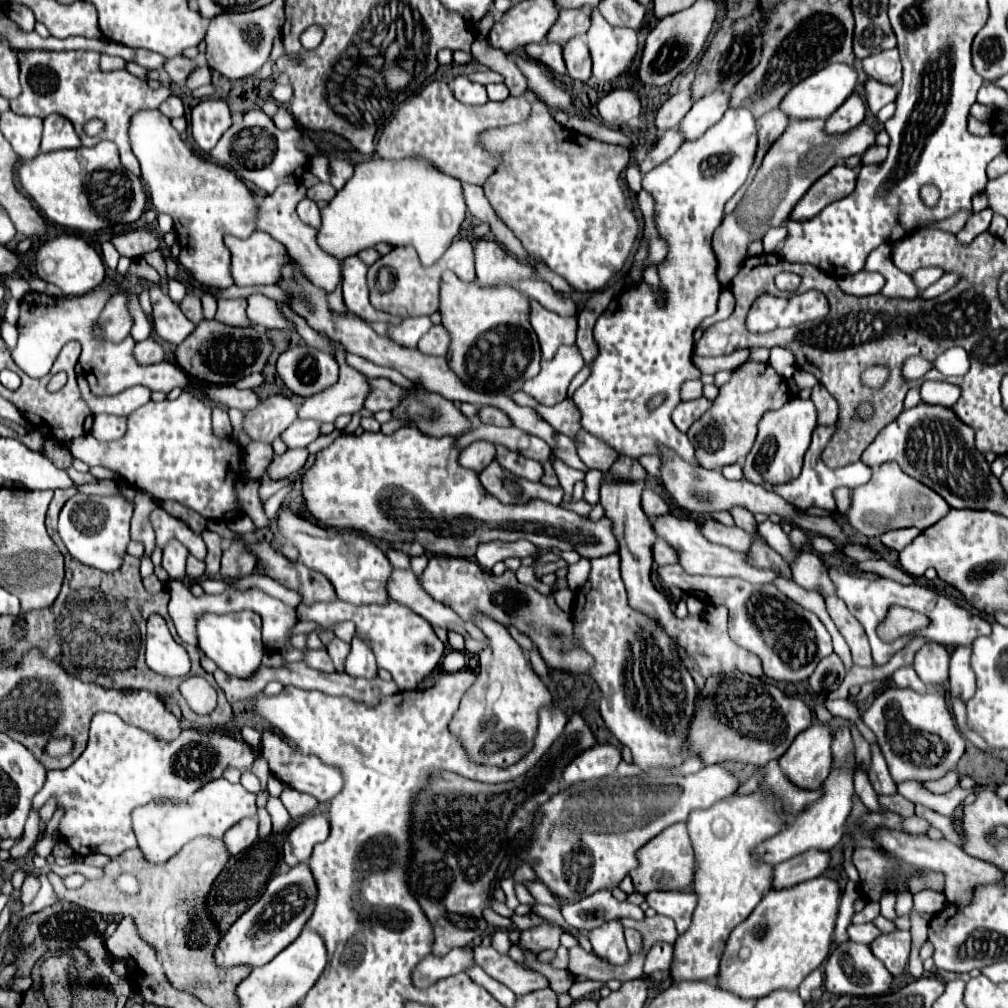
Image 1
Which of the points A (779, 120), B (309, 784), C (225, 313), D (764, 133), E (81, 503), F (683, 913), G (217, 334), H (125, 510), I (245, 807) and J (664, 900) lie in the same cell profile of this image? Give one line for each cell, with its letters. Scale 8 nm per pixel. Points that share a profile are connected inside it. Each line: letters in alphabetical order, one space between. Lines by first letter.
A D
B
C
E H
F J
G
I

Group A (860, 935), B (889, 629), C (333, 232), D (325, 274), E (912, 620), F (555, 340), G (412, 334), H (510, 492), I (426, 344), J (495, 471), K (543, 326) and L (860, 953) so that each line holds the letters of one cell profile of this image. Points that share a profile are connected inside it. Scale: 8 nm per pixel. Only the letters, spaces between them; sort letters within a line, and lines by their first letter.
A
B E
C
D
F K
G
H J
I
L

